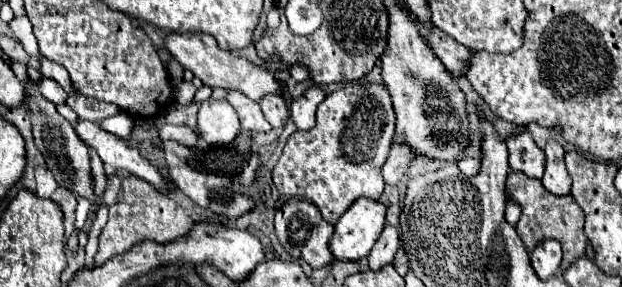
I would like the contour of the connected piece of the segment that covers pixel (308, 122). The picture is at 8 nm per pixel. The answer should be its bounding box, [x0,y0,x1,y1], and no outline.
[291,87,325,131]

